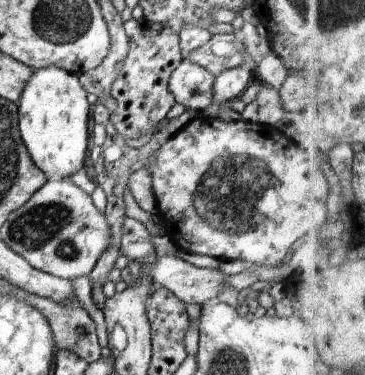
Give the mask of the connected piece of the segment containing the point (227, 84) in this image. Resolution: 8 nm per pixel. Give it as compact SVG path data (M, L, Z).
M246 66L235 67L218 74L213 80L212 102L219 105L241 97L255 78L255 73Z

